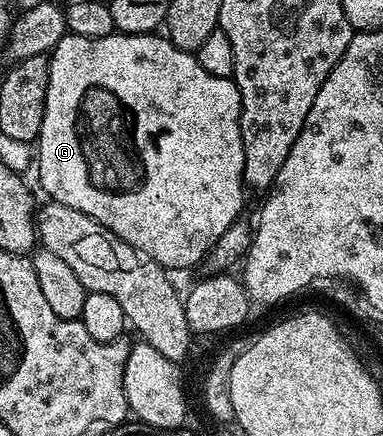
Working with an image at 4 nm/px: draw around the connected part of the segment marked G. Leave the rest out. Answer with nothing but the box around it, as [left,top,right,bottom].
[37,34,245,270]

